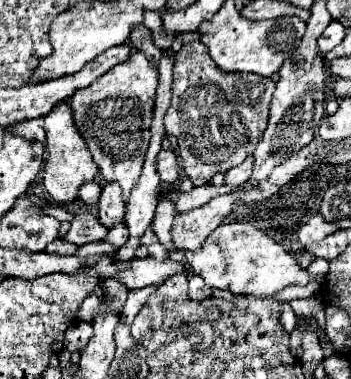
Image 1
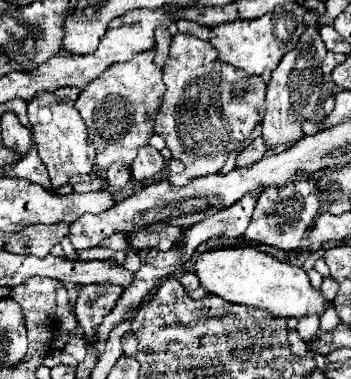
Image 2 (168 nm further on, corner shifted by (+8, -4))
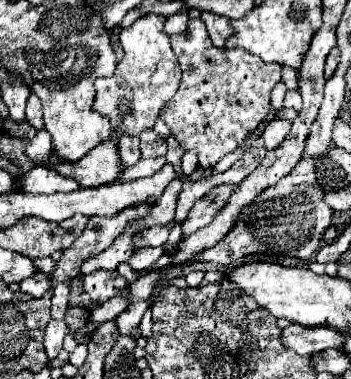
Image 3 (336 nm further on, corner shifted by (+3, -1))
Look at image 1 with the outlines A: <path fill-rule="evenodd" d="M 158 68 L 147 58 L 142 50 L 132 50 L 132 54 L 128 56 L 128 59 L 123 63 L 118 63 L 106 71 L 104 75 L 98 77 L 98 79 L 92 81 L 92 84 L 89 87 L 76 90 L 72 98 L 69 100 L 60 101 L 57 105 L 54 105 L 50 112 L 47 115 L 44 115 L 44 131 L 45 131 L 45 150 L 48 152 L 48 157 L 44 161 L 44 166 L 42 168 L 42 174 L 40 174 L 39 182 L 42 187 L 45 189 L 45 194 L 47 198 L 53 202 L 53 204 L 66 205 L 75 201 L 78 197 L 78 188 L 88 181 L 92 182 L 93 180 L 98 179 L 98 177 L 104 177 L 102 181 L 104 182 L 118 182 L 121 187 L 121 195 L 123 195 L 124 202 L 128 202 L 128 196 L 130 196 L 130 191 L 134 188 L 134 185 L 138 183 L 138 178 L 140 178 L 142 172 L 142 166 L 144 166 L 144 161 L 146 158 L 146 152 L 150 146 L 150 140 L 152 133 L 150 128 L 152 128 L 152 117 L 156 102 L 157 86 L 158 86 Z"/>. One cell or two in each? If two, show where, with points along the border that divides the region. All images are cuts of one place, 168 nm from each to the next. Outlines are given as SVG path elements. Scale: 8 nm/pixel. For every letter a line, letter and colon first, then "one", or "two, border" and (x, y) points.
A: two, border (69, 100), (72, 120), (88, 147), (99, 176)

